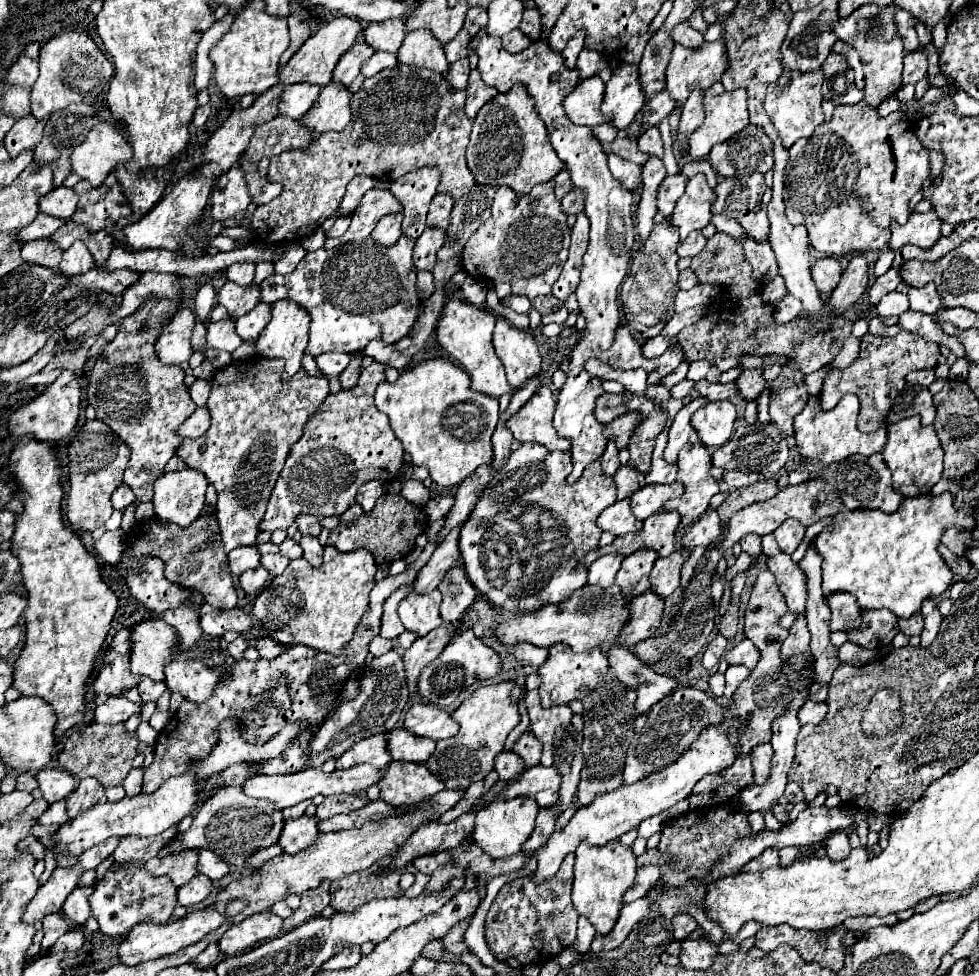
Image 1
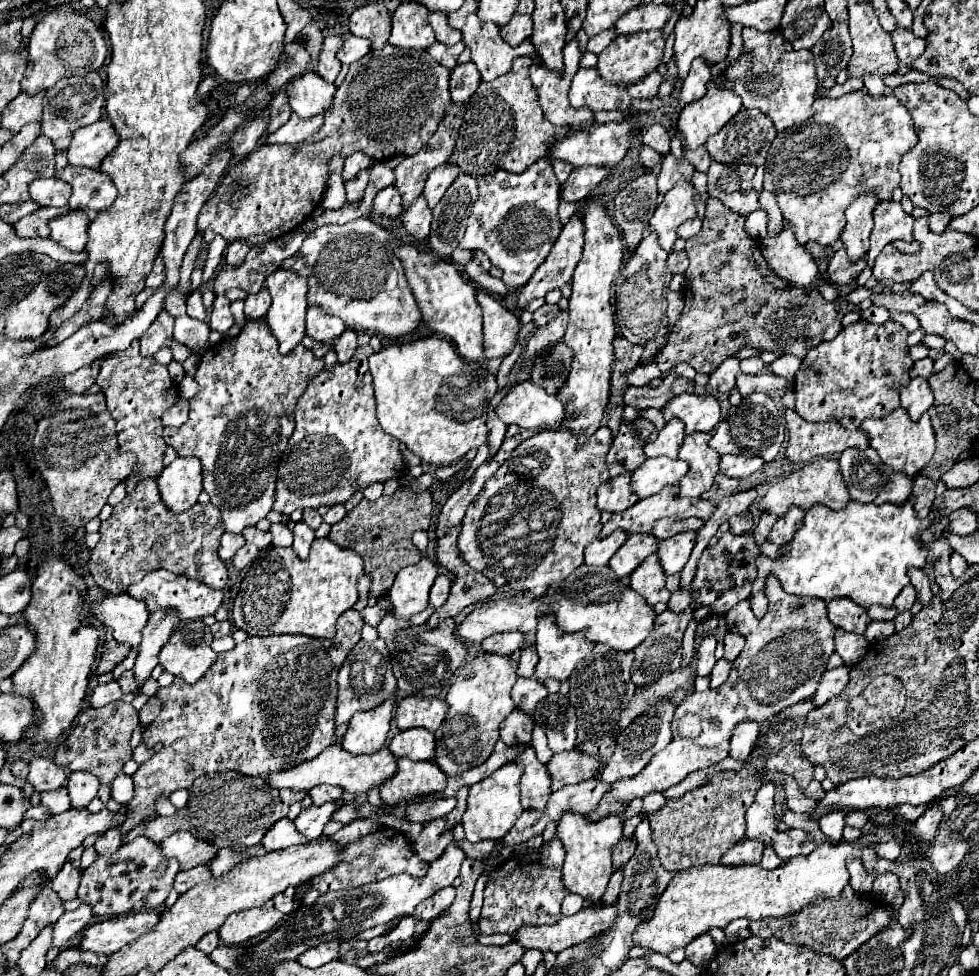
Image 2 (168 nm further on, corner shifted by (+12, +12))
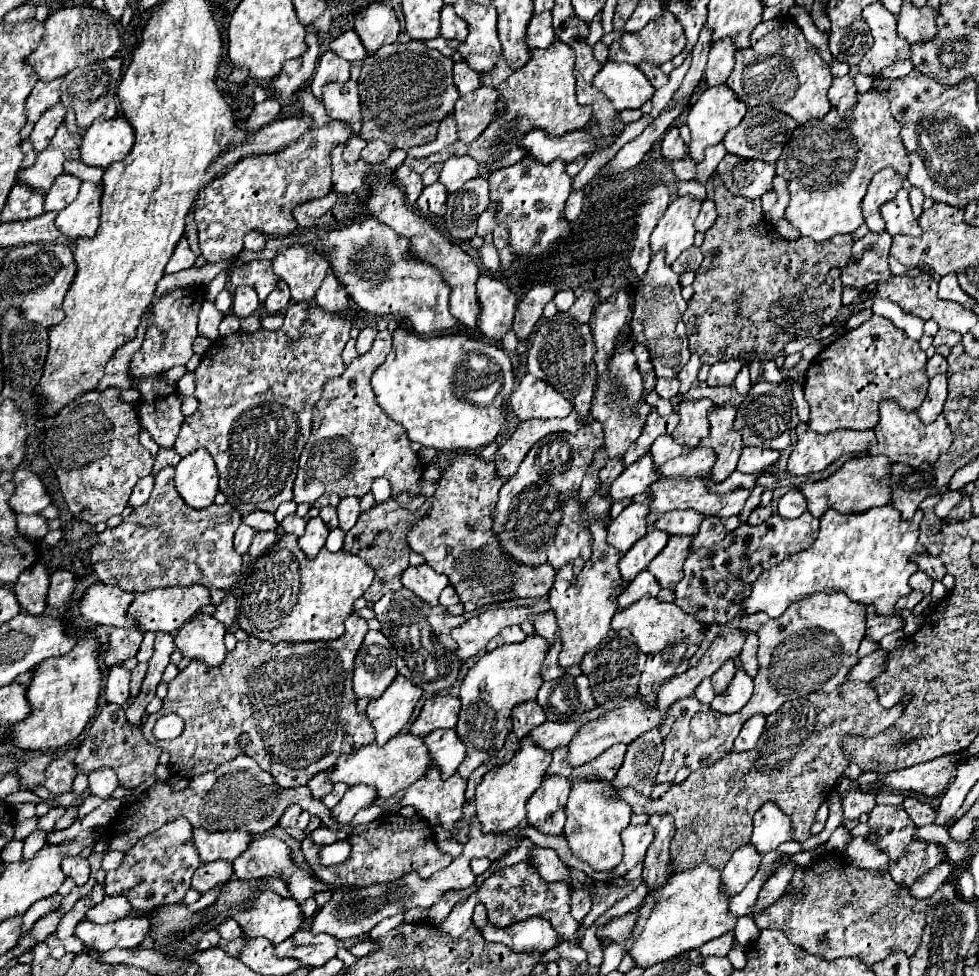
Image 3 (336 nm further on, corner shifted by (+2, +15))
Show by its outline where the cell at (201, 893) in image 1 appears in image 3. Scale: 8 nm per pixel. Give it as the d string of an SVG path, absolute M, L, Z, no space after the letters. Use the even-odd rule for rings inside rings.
M223 860L207 862L207 864L201 864L197 868L197 872L193 874L191 888L197 892L207 892L207 890L215 888L217 884L227 882L231 876L233 876L233 868L229 862L223 862Z

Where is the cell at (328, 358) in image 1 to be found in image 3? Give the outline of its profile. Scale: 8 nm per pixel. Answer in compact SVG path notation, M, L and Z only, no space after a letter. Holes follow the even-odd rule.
M329 272L327 278L323 280L321 288L317 290L315 302L321 310L325 312L333 312L333 314L343 314L349 310L349 298L347 292L341 288L341 284L337 282L337 278Z

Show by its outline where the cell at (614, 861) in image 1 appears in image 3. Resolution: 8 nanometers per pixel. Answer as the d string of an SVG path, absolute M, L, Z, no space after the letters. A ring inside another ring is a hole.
M577 780L575 784L571 784L565 814L567 822L563 832L567 836L573 856L589 864L595 872L611 872L623 860L623 844L619 834L629 826L631 818L629 804L613 796L609 782Z

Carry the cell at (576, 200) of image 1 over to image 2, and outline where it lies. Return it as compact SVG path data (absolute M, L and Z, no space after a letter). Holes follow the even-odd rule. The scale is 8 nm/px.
M581 167L573 169L569 179L561 187L561 197L565 201L583 201L603 179L611 175L613 167Z

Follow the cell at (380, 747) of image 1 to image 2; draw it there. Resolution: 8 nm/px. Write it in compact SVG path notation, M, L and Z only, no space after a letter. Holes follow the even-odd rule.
M399 691L389 695L389 699L385 699L379 707L353 715L349 721L349 729L341 741L341 747L353 755L373 753L381 749L389 733L389 723L397 703L397 695Z

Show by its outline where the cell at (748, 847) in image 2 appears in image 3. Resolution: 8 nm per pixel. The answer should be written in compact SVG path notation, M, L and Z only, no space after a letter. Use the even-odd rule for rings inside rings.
M753 844L741 846L737 852L733 852L731 860L723 868L723 884L729 890L729 896L735 896L745 888L745 884L755 876L759 864L761 864L761 852L753 848Z

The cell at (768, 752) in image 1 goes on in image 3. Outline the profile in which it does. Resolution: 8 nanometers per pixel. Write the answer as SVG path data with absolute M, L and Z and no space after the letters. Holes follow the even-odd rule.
M753 716L753 718L749 718L743 724L743 728L741 728L741 732L739 732L737 740L735 740L735 750L737 752L749 752L749 750L753 750L755 744L757 744L757 740L759 740L759 736L761 736L761 732L763 732L763 728L765 728L765 716Z

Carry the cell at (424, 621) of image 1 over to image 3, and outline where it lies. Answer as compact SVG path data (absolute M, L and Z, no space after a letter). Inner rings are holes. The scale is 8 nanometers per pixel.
M421 564L421 566L409 566L401 576L401 584L409 588L415 596L425 600L427 604L437 606L439 594L449 584L449 580L445 574L433 572L433 568L429 568L427 564Z

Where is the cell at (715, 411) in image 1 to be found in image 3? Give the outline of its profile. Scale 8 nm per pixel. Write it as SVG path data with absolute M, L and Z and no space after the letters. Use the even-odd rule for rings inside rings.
M707 398L695 402L681 402L677 408L679 426L673 436L677 442L695 448L705 436L709 436L709 412L715 410L715 404Z

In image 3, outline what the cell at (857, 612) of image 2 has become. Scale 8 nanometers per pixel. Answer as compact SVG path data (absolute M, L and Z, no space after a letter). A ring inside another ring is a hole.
M873 604L865 606L865 620L867 620L865 638L875 640L875 642L879 642L883 636L903 628L901 616L897 616L897 614L893 614L893 616L877 616L877 612L873 610Z

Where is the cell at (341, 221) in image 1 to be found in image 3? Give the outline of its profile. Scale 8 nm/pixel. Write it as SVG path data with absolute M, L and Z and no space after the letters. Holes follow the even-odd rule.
M253 260L253 262L239 264L239 266L233 268L229 280L231 280L233 286L251 286L251 288L255 288L261 302L277 286L277 276L273 274L269 260Z

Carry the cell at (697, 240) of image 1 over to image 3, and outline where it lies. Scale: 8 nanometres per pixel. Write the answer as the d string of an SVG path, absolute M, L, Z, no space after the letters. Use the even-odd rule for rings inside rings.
M705 200L703 206L701 206L701 212L695 220L695 230L707 232L711 228L711 224L715 222L715 218L717 218L717 212L715 212L715 206L713 206L713 200Z

